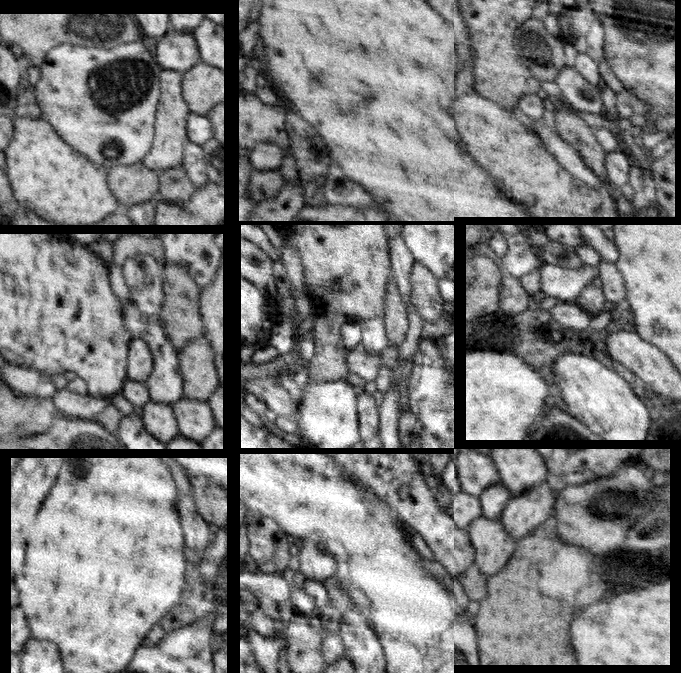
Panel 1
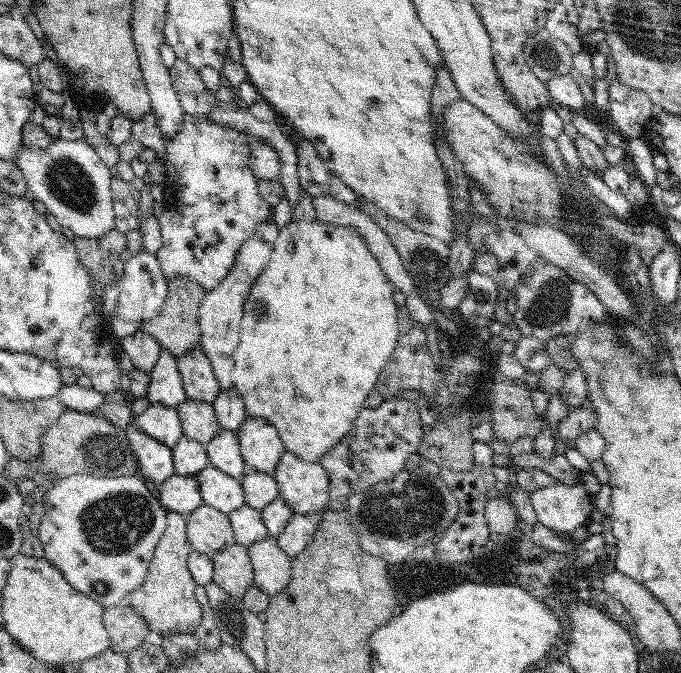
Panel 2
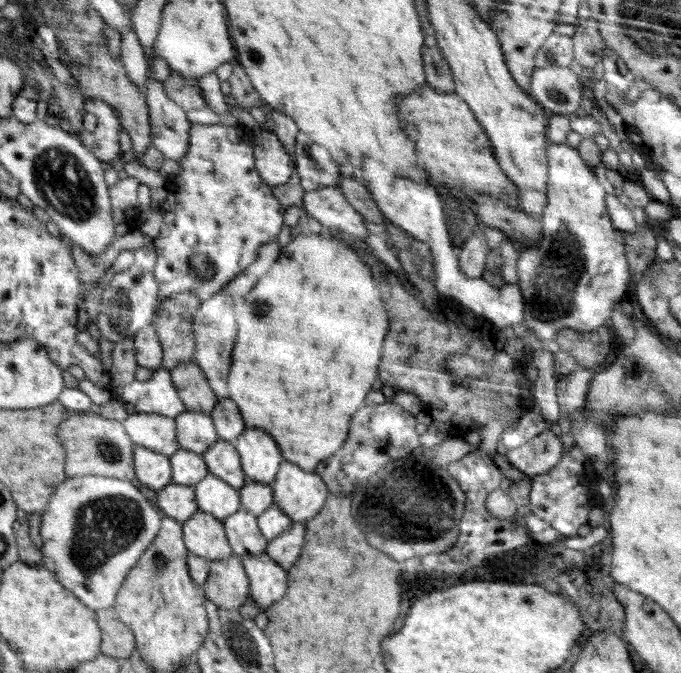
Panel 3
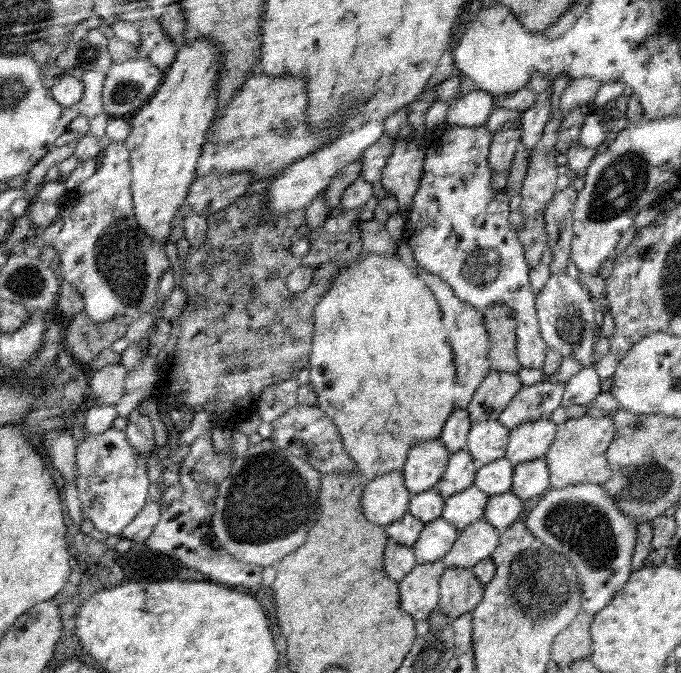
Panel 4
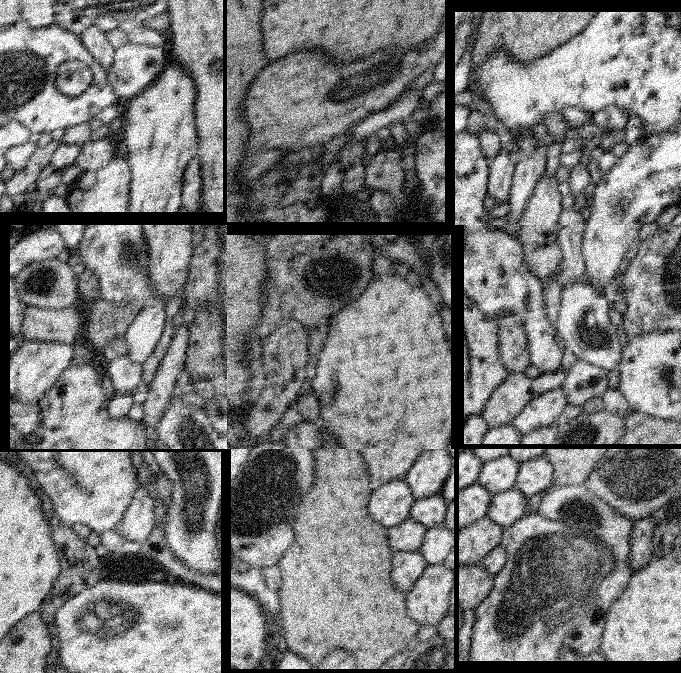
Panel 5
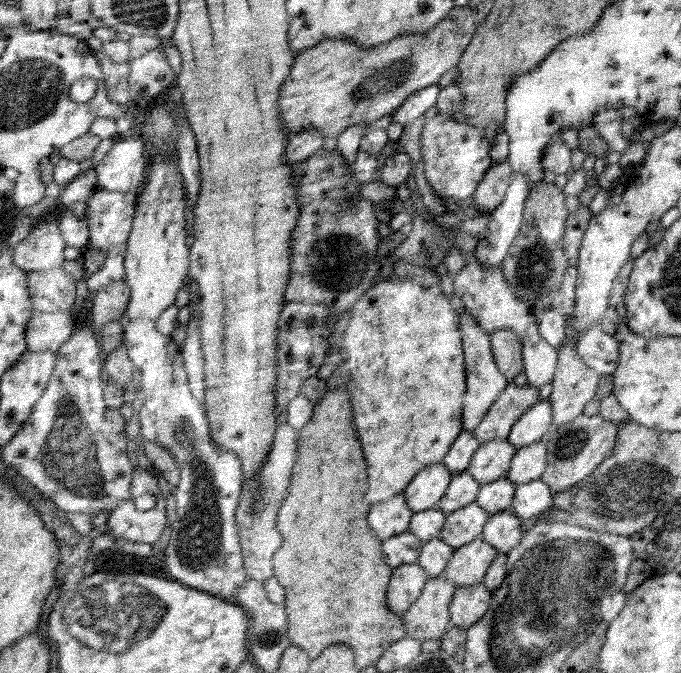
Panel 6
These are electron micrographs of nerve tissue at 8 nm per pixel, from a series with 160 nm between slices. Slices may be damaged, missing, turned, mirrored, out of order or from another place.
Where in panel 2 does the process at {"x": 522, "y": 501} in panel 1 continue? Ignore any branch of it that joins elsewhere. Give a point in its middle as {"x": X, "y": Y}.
{"x": 299, "y": 530}

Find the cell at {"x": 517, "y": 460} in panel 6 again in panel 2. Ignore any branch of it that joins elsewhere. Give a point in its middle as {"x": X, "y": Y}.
{"x": 160, "y": 423}

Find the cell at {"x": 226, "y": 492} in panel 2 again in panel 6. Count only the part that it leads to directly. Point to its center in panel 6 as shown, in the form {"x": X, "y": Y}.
{"x": 463, "y": 527}

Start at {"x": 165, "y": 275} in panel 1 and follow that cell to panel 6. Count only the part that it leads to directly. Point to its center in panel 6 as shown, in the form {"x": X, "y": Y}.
{"x": 509, "y": 349}

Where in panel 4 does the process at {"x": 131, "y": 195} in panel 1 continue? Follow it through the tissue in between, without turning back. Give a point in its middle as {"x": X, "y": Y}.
{"x": 576, "y": 645}

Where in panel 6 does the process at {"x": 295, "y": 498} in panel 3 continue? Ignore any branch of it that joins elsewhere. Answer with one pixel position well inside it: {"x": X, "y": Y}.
{"x": 394, "y": 517}

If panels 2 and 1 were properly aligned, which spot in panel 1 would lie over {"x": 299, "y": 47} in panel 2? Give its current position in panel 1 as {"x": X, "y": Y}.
{"x": 310, "y": 43}

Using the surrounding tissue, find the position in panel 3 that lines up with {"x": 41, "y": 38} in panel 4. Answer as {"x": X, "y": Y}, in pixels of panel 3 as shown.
{"x": 639, "y": 38}

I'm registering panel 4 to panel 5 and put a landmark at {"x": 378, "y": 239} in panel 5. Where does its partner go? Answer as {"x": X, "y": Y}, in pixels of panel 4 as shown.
{"x": 382, "y": 228}

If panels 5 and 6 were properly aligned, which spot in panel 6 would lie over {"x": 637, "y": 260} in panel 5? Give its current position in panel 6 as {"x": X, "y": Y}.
{"x": 628, "y": 265}

